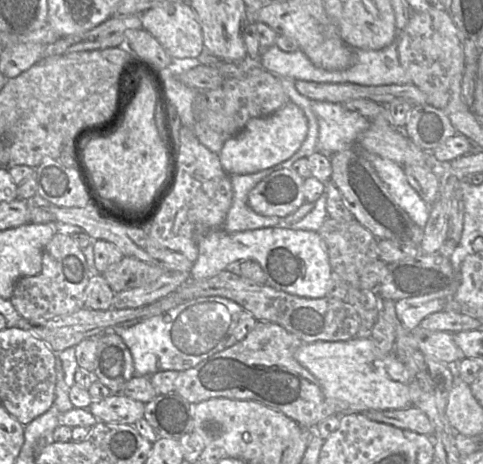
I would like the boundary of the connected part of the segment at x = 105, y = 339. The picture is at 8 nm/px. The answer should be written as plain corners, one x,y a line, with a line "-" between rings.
116,331
106,332
96,339
95,375
112,394
121,394
124,385
135,375
131,352

